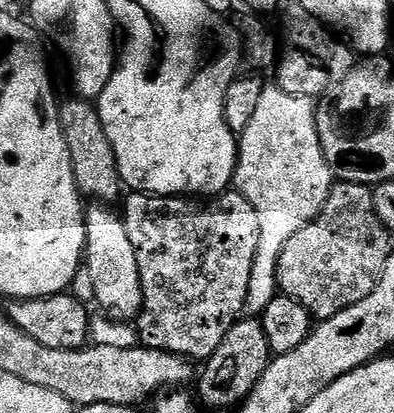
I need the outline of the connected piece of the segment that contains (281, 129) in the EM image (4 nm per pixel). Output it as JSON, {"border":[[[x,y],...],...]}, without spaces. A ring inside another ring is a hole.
{"border":[[[265,86],[258,101],[258,109],[254,109],[254,117],[250,117],[250,125],[246,125],[238,139],[234,187],[250,201],[250,205],[254,205],[260,226],[260,244],[254,257],[254,269],[250,269],[250,289],[244,302],[244,315],[248,317],[263,316],[266,305],[270,305],[272,298],[278,294],[276,270],[286,241],[290,241],[298,229],[302,229],[323,211],[324,203],[334,186],[332,171],[328,168],[329,156],[318,126],[318,111],[312,108],[312,103],[311,98],[291,95],[281,87]]]}

